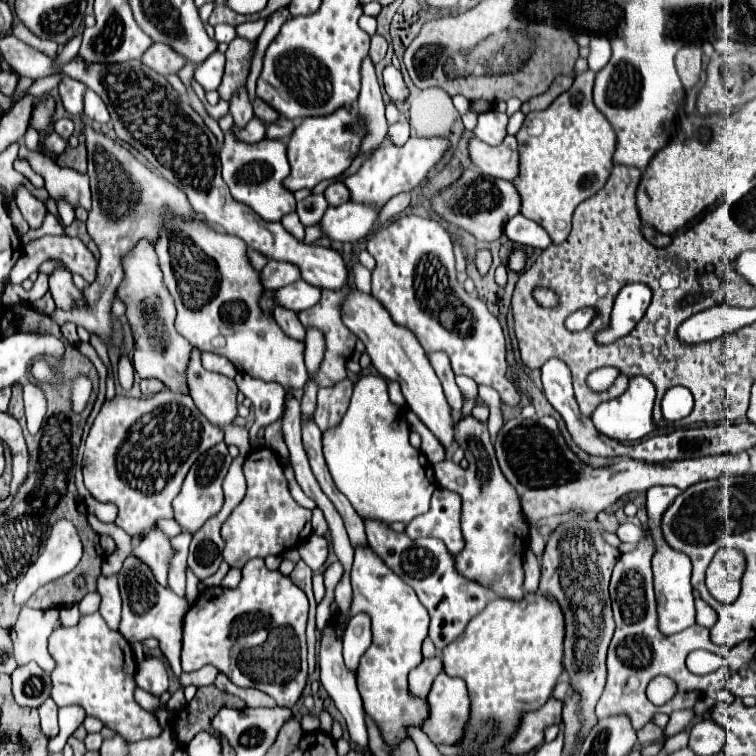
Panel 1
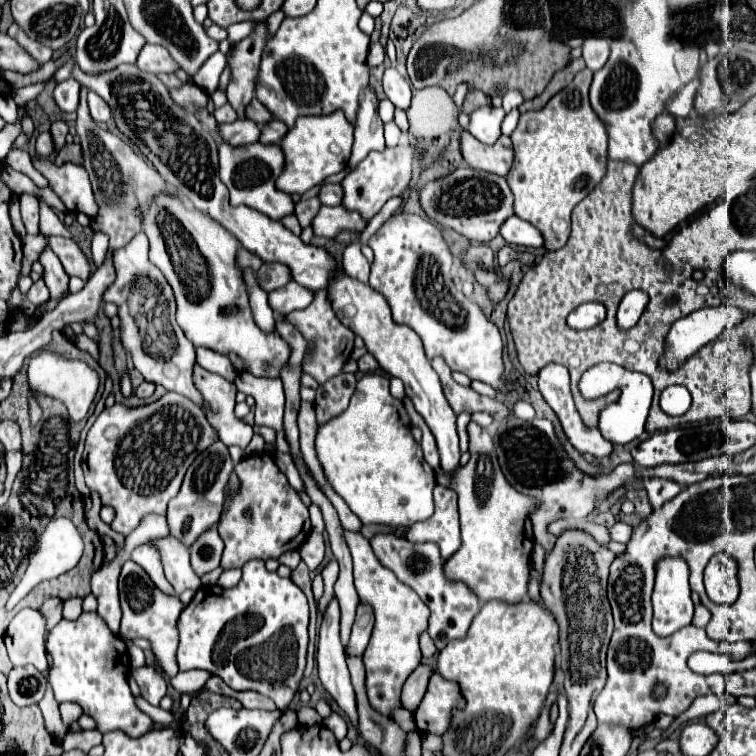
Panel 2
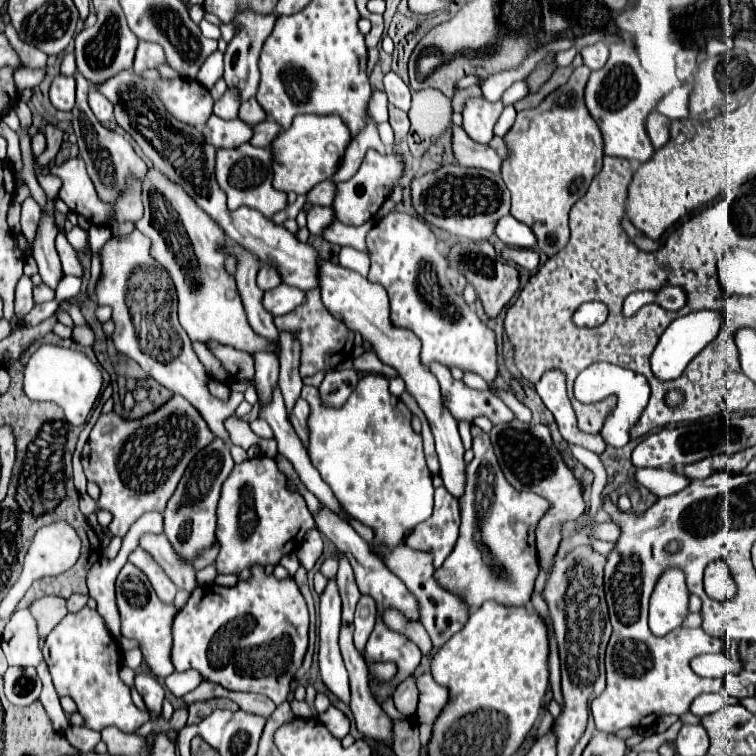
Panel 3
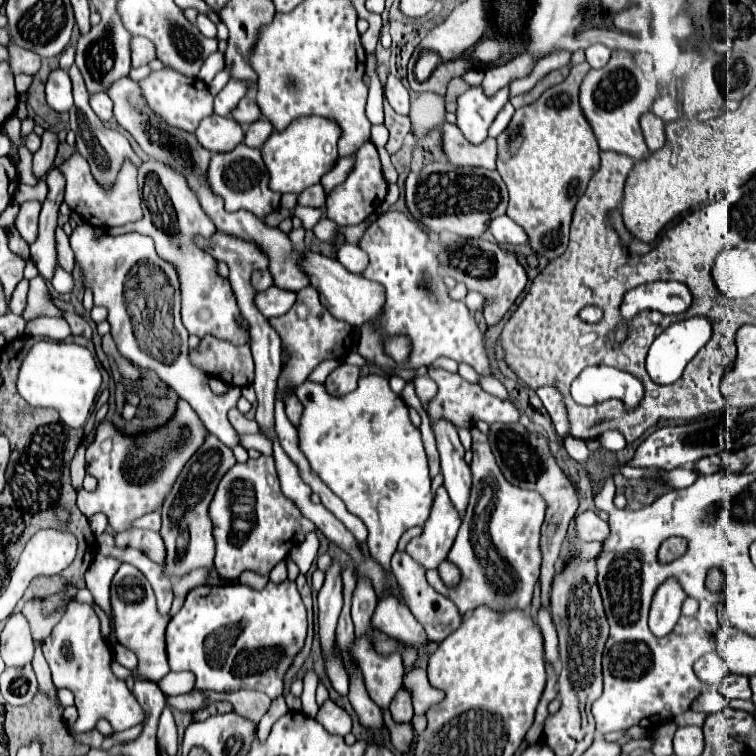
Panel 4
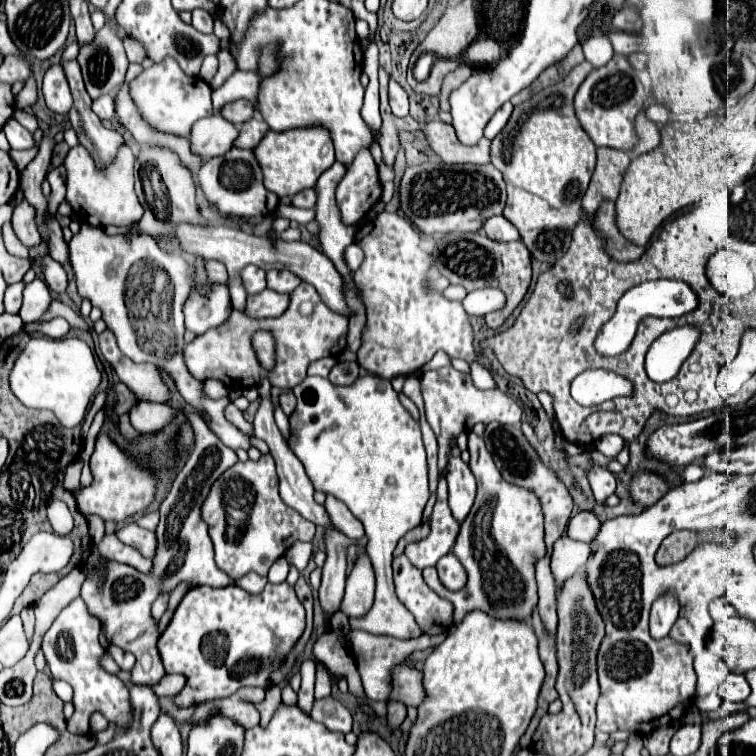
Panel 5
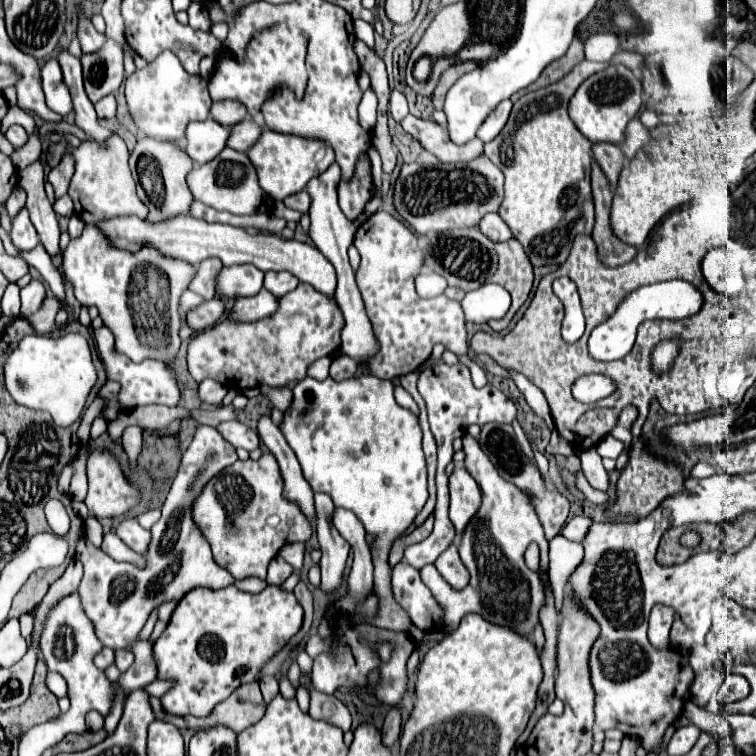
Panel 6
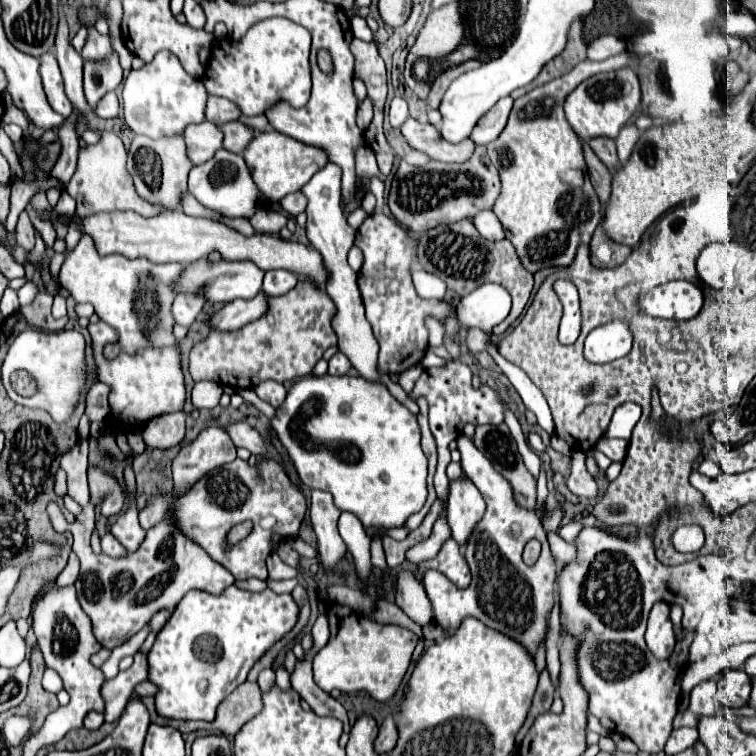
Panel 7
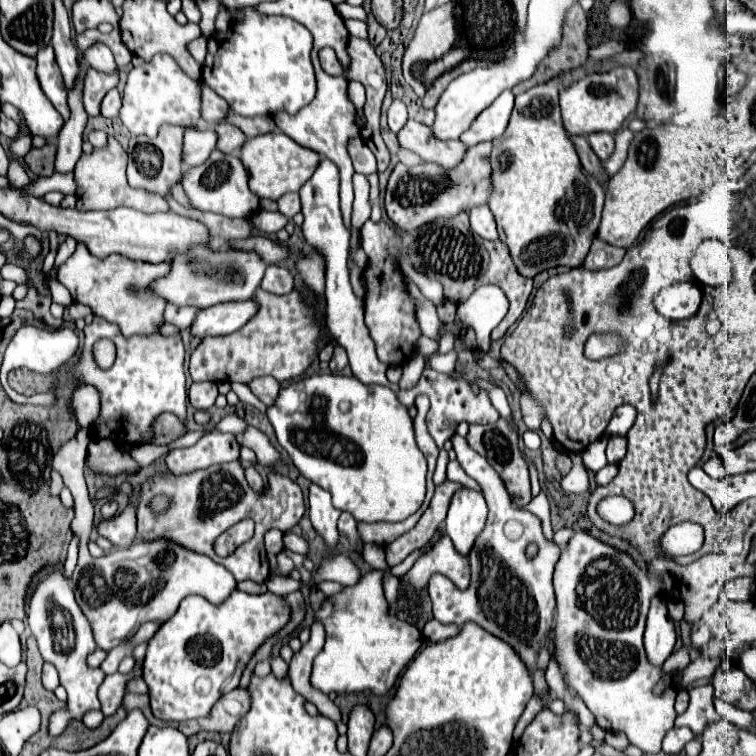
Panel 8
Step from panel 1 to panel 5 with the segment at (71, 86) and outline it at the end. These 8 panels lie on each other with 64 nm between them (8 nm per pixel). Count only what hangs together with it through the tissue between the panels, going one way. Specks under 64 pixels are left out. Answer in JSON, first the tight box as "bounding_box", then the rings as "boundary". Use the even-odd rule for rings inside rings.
{"bounding_box":[42,64,72,114],"boundary":[[[52,64],[44,74],[42,94],[46,106],[56,114],[68,114],[72,108],[72,94],[68,88],[68,80],[64,80],[64,70],[60,64]]]}

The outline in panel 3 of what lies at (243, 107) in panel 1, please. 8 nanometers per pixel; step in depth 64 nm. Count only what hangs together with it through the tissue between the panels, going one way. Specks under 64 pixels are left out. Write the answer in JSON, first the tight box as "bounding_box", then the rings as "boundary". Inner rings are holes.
{"bounding_box":[224,10,276,100],"boundary":[[[238,10],[234,14],[232,24],[236,26],[236,34],[228,42],[228,48],[224,52],[224,80],[226,80],[228,86],[240,88],[240,98],[242,100],[248,100],[256,94],[258,80],[260,80],[256,60],[260,56],[260,48],[264,44],[264,38],[274,28],[274,22],[276,22],[276,14],[258,14],[258,12],[252,12],[252,10]]]}

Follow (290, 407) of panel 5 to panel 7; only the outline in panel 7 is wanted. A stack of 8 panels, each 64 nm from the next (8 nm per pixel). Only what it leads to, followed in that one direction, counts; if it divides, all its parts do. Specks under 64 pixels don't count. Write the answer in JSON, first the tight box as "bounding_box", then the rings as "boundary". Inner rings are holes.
{"bounding_box":[254,380,286,408],"boundary":[[[264,380],[264,382],[256,384],[254,392],[274,408],[278,408],[284,402],[284,396],[286,396],[286,388],[276,380]]]}

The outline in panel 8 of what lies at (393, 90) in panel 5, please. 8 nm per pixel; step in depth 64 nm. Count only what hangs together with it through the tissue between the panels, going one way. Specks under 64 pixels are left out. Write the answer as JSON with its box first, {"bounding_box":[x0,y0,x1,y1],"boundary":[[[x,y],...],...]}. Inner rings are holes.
{"bounding_box":[388,100,408,134],"boundary":[[[394,100],[392,106],[390,106],[390,110],[388,110],[388,128],[396,134],[396,132],[402,130],[402,126],[406,124],[406,120],[408,120],[408,112],[406,112],[404,102]]]}

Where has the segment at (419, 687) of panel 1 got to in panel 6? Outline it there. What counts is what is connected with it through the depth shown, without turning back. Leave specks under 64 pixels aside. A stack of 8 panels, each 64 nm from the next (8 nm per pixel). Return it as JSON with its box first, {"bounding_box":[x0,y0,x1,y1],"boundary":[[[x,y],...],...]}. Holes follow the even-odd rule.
{"bounding_box":[382,708,400,748],"boundary":[[[392,708],[388,714],[386,714],[386,720],[384,720],[384,726],[382,726],[382,744],[386,748],[392,748],[396,742],[398,742],[398,736],[400,736],[400,710]]]}

